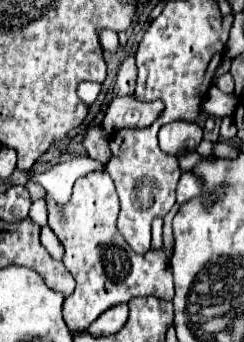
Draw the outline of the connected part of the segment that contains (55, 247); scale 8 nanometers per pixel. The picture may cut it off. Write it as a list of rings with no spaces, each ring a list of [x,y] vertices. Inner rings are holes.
[[[44,226],[41,228],[40,240],[41,244],[43,244],[44,248],[54,259],[62,260],[64,255],[64,247],[61,245],[49,226]]]

